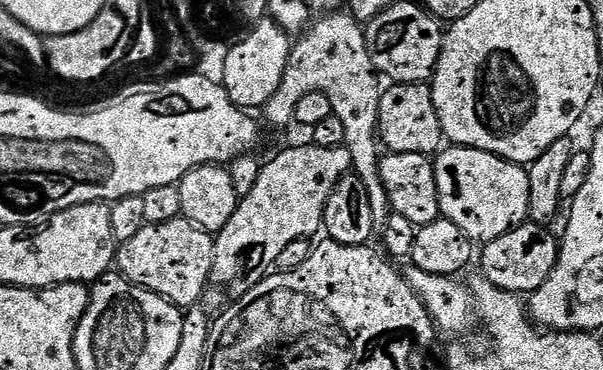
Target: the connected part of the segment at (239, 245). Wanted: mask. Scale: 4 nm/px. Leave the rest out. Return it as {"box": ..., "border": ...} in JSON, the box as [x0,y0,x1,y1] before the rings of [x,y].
{"box":[211,142,351,294],"border":[[[304,142],[300,148],[287,148],[284,152],[277,153],[268,164],[264,163],[257,174],[257,182],[253,182],[253,190],[242,193],[233,218],[225,222],[220,232],[214,233],[211,280],[235,292],[231,294],[248,292],[255,284],[260,284],[278,265],[289,242],[314,237],[314,232],[323,228],[329,194],[333,194],[337,182],[341,182],[341,178],[351,171],[351,151],[348,148],[326,148],[310,142]]]}

